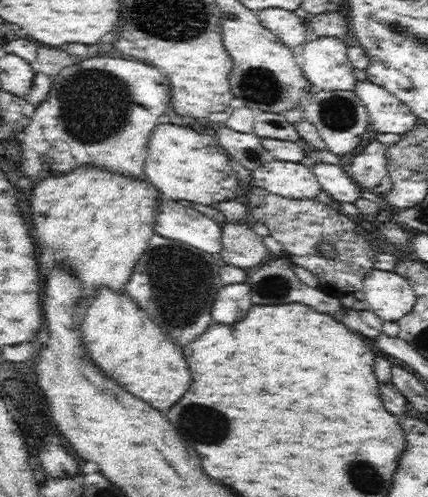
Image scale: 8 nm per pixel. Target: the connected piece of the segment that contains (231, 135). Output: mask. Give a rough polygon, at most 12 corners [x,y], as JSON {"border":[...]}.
{"border":[[218,126],[219,147],[254,171],[276,158],[253,133]]}

